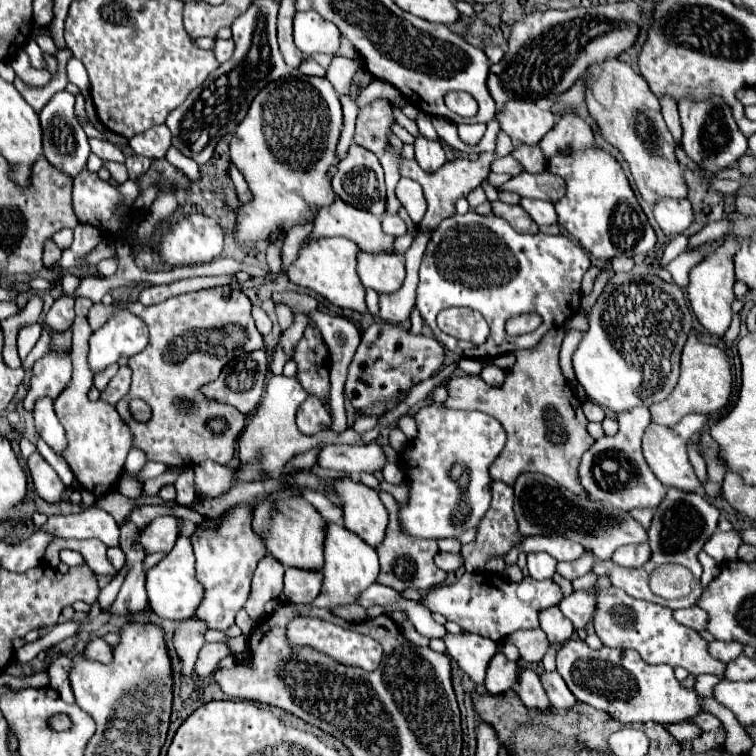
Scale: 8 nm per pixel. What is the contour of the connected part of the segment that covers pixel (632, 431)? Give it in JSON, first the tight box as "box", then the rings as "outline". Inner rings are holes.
{"box":[578,407,666,511],"outline":[[[636,407],[634,411],[622,411],[618,415],[620,431],[614,437],[600,437],[584,455],[578,467],[578,479],[592,499],[610,503],[620,511],[632,511],[638,507],[656,509],[666,495],[666,487],[654,479],[654,473],[642,457],[642,433],[650,423],[648,407]]]}

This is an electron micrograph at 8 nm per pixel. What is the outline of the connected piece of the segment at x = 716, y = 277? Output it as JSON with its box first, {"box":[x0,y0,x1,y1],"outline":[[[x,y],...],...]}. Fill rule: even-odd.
{"box":[688,239,738,337],"outline":[[[730,239],[728,243],[718,247],[718,251],[712,253],[708,259],[698,263],[694,267],[694,271],[690,271],[688,299],[690,299],[692,311],[698,317],[700,325],[716,337],[722,337],[726,333],[726,329],[730,327],[730,321],[732,321],[732,307],[730,307],[734,301],[734,295],[732,295],[732,287],[734,287],[732,257],[734,257],[736,249],[738,249],[738,243],[734,239]]]}

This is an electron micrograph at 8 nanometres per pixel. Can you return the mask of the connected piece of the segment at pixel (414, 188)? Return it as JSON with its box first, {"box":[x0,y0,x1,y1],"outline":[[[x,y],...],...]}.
{"box":[396,179,426,225],"outline":[[[400,179],[396,187],[396,197],[408,211],[410,219],[418,225],[426,213],[426,199],[424,199],[420,183],[414,183],[412,179]]]}

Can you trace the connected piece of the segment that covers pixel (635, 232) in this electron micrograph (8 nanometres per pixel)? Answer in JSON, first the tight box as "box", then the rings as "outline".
{"box":[548,147,654,261],"outline":[[[600,147],[574,151],[574,155],[558,153],[548,161],[548,171],[566,181],[564,199],[554,201],[558,221],[590,255],[608,261],[612,257],[632,257],[654,249],[654,229],[636,201],[622,165],[612,153],[602,151]]]}

